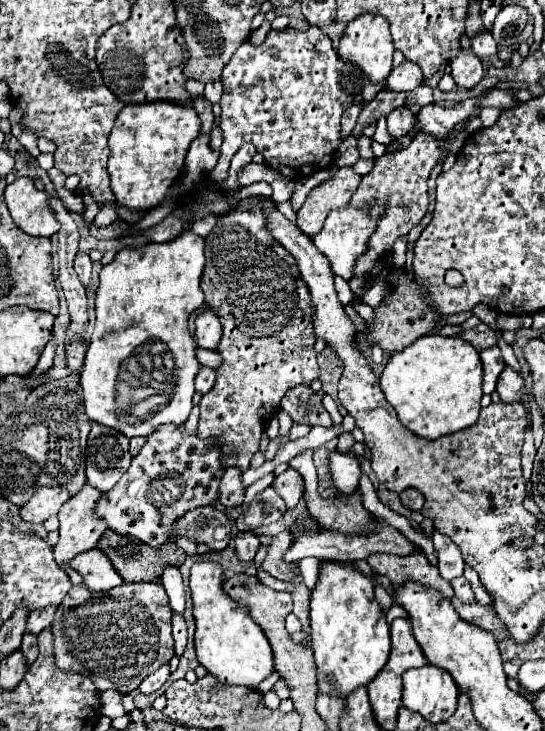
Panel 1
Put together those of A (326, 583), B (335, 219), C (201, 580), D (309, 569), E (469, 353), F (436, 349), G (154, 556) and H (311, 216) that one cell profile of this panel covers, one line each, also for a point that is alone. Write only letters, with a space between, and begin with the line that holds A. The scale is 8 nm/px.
A
B
C
D
E F
G
H

